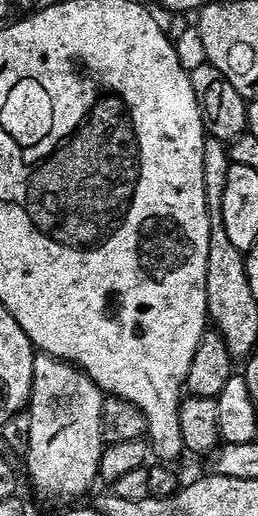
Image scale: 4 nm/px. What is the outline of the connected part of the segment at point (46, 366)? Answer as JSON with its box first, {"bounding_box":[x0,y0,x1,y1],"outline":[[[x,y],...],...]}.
{"bounding_box":[28,352,106,497],"outline":[[[37,352],[32,390],[28,396],[28,477],[48,497],[80,497],[97,480],[100,452],[106,444],[102,431],[102,403],[106,394],[68,361]]]}

